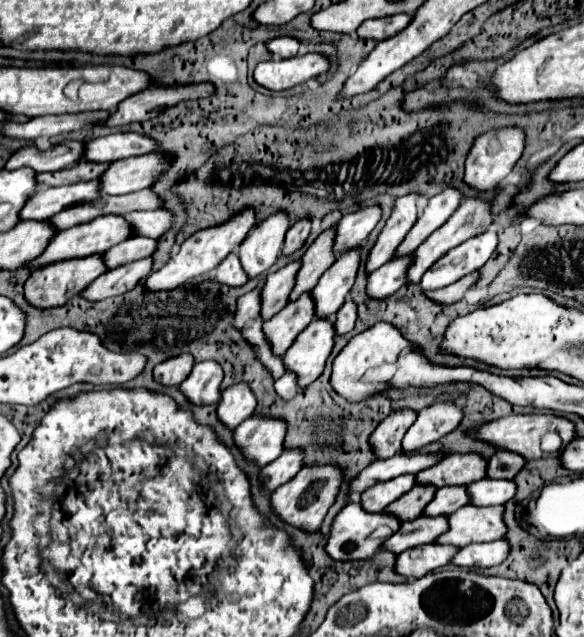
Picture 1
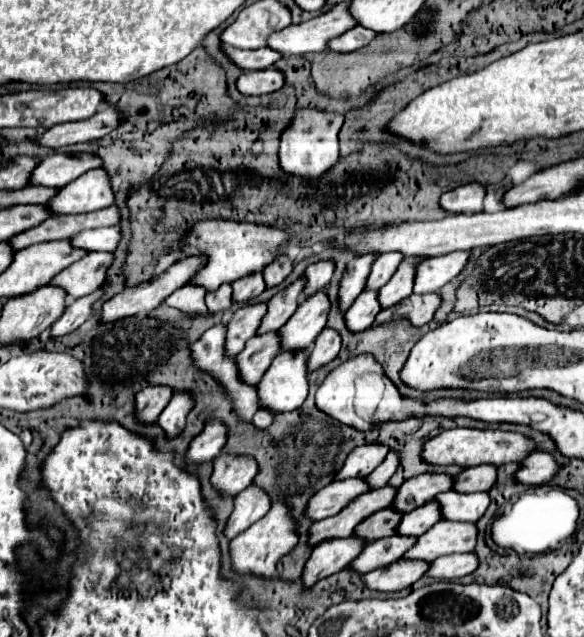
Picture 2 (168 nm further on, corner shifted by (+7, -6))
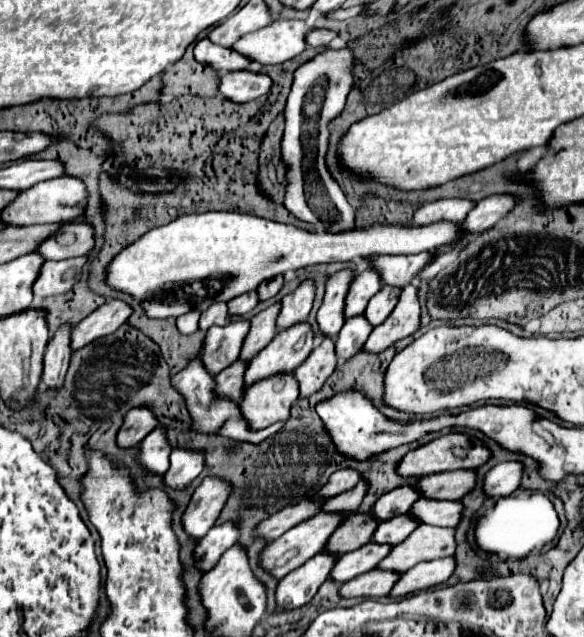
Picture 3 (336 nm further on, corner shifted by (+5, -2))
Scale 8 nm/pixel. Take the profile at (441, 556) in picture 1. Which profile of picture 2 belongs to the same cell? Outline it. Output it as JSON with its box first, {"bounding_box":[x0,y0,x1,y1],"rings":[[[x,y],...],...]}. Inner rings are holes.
{"bounding_box":[363,558,429,592],"rings":[[[399,558],[397,562],[391,562],[385,568],[377,568],[373,572],[363,574],[363,578],[365,578],[365,586],[373,590],[397,592],[397,590],[403,590],[415,584],[425,574],[427,568],[429,564],[425,564],[423,560]]]}

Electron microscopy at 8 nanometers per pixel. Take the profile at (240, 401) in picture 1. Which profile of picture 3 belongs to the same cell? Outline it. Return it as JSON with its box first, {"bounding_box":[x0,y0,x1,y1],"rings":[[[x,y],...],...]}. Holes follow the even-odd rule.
{"bounding_box":[163,450,203,490],"rings":[[[173,450],[171,466],[163,474],[163,484],[173,490],[185,490],[203,470],[203,454],[191,454],[191,450]]]}

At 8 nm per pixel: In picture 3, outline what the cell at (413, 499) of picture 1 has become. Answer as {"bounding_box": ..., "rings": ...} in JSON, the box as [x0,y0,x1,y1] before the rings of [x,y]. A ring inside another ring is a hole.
{"bounding_box":[327,514,377,556],"rings":[[[349,514],[341,526],[331,534],[327,540],[327,554],[341,556],[361,548],[363,544],[371,542],[371,534],[375,532],[377,522],[369,514]]]}

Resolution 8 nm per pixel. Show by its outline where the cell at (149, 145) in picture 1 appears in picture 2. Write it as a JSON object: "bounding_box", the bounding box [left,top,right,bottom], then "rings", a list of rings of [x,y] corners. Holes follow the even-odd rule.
{"bounding_box":[29,152,103,188],"rings":[[[63,152],[43,158],[41,166],[33,172],[33,182],[29,184],[41,184],[51,188],[63,188],[81,174],[85,174],[91,168],[101,168],[103,160],[97,154],[91,152]]]}

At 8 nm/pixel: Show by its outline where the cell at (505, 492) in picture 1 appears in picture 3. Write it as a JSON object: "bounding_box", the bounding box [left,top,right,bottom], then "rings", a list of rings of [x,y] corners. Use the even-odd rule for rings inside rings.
{"bounding_box":[407,498,463,528],"rings":[[[419,498],[417,502],[413,502],[413,506],[407,514],[413,516],[419,524],[455,528],[459,524],[459,518],[461,518],[461,508],[463,508],[461,502]]]}

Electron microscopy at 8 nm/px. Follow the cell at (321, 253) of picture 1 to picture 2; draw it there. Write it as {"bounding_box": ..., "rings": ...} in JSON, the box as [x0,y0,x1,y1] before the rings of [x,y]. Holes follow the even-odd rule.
{"bounding_box":[259,276,307,334],"rings":[[[301,276],[295,282],[291,282],[287,288],[281,288],[269,300],[269,310],[267,310],[267,314],[265,314],[263,322],[261,322],[259,334],[269,332],[269,330],[279,330],[281,326],[285,326],[285,322],[293,316],[293,312],[299,306],[299,296],[305,290],[305,282],[307,282],[307,278]]]}

